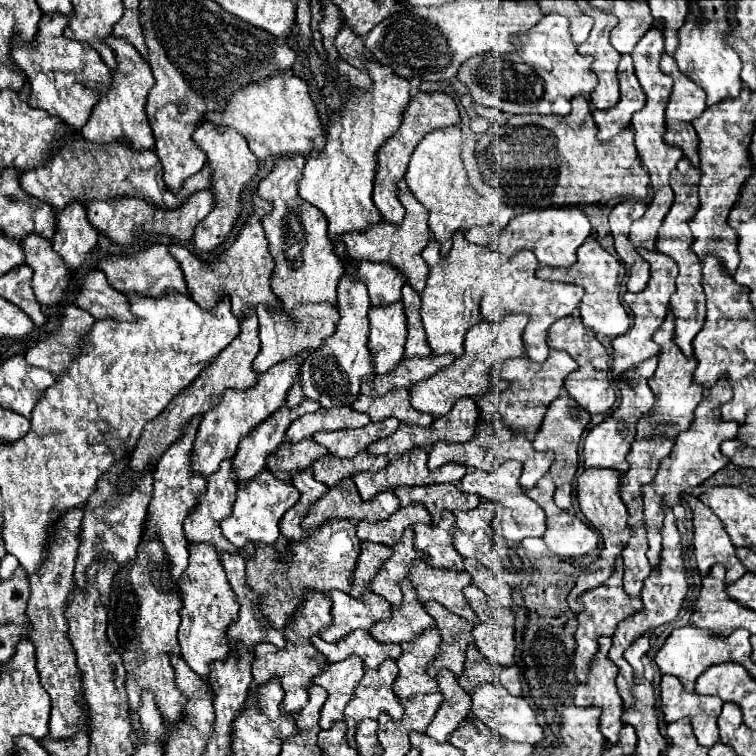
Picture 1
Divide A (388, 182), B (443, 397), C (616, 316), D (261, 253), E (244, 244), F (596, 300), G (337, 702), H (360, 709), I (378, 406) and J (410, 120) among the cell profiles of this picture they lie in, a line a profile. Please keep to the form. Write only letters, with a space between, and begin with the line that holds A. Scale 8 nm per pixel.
A J
B
C F
D E
G
H
I

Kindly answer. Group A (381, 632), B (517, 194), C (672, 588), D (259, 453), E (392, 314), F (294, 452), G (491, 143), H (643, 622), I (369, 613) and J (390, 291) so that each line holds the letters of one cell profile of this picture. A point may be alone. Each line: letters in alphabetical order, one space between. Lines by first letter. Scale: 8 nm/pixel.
A
B G
C H
D
E
F
I
J

